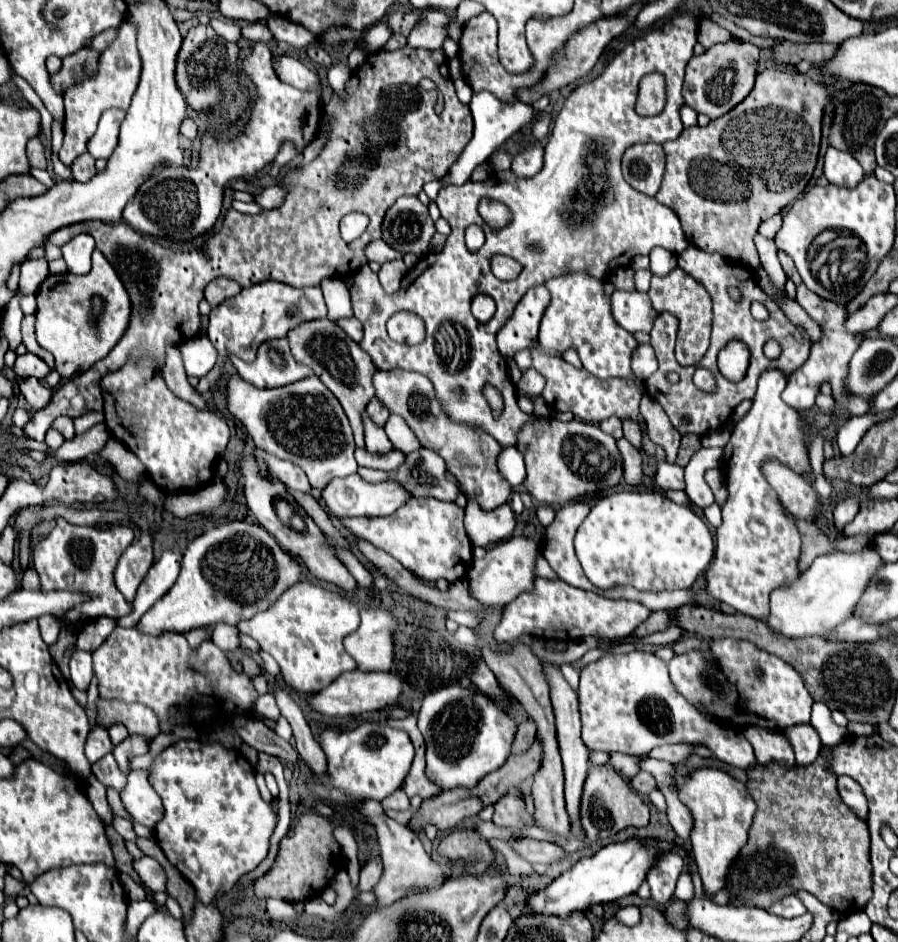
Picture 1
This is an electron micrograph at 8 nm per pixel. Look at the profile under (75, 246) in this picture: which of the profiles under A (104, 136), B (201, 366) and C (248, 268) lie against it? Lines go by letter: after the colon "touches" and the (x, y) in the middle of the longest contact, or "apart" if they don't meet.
A: apart
B: apart
C: touches (79, 234)

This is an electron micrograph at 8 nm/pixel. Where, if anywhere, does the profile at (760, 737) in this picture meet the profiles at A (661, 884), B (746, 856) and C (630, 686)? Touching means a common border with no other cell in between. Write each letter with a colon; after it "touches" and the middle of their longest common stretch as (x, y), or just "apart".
A: apart
B: touches (777, 763)
C: touches (750, 745)

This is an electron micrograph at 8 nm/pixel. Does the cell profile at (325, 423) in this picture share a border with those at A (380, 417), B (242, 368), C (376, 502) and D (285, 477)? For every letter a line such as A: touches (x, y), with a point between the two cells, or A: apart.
A: apart
B: touches (271, 387)
C: touches (335, 478)
D: touches (288, 460)

